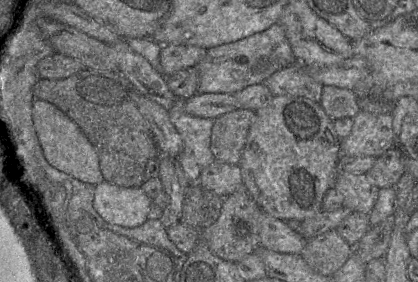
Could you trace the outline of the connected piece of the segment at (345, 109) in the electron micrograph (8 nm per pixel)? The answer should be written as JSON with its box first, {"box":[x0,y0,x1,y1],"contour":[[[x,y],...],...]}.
{"box":[321,85,360,119],"contour":[[[326,85],[322,87],[321,106],[332,119],[354,118],[360,111],[355,91]]]}

